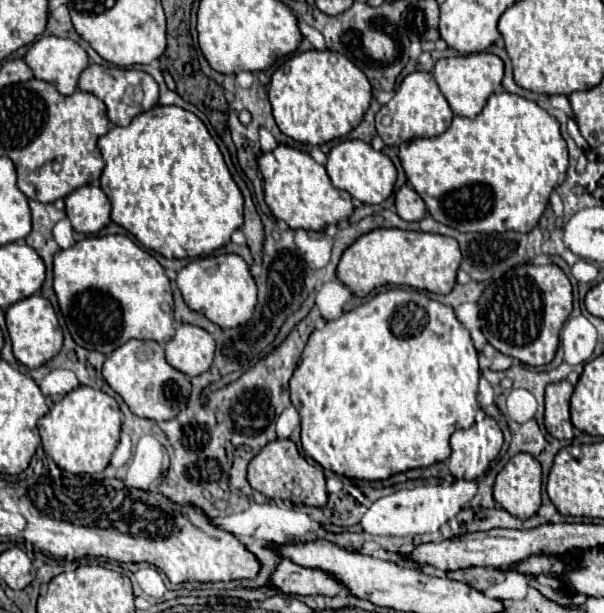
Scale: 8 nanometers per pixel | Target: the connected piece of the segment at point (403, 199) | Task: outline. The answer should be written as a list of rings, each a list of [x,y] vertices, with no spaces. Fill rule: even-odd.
[[[409,184],[401,186],[399,192],[395,194],[395,208],[397,208],[397,214],[409,222],[421,220],[427,214],[423,200],[419,198],[419,194]]]

